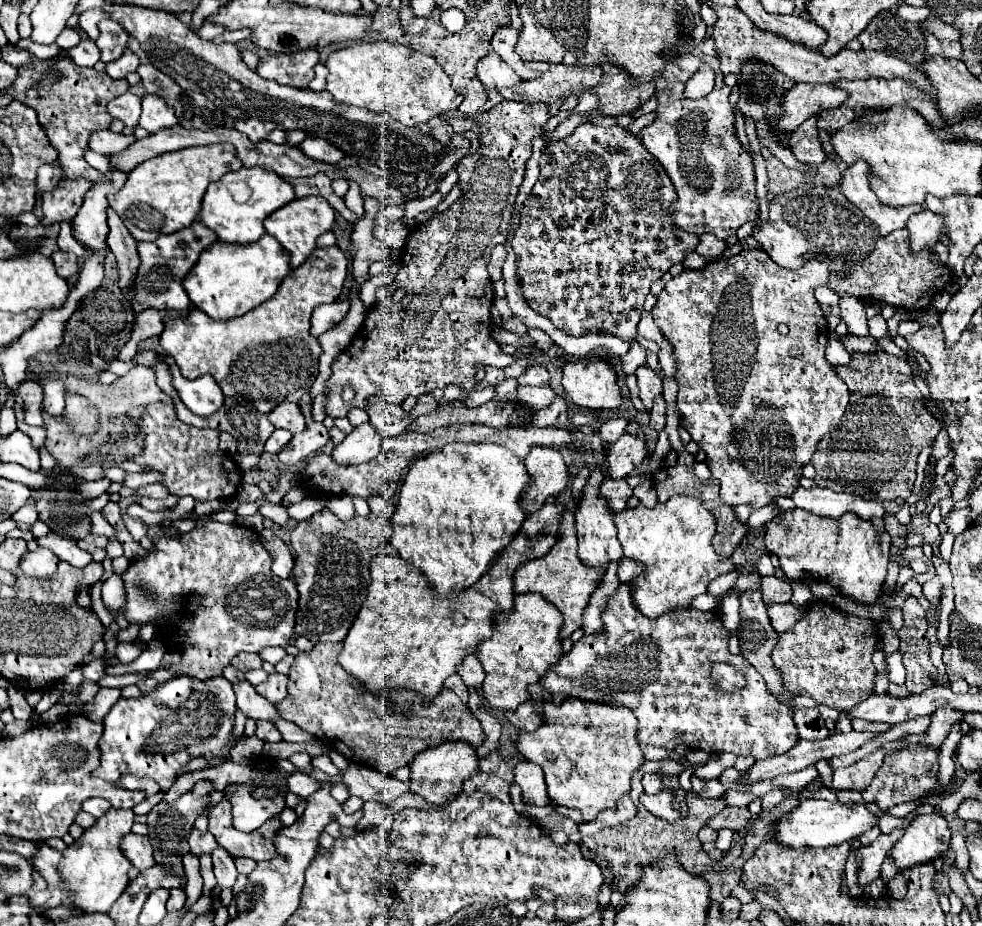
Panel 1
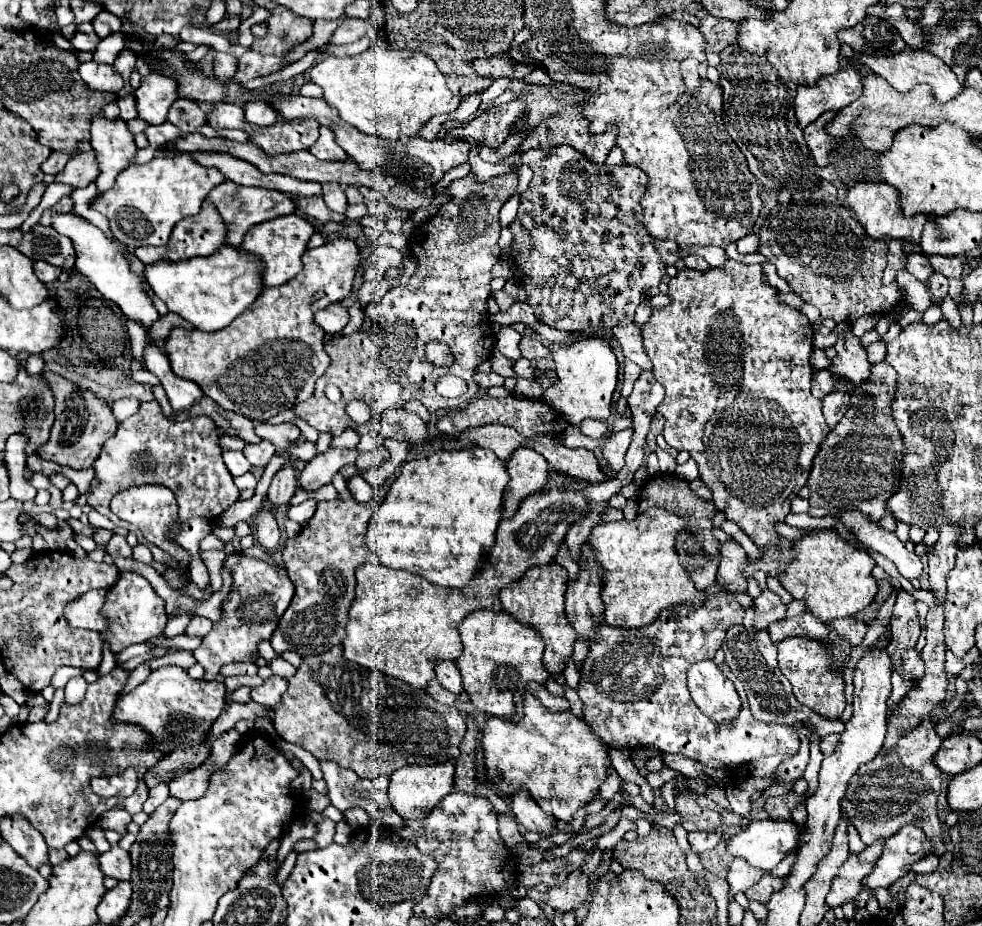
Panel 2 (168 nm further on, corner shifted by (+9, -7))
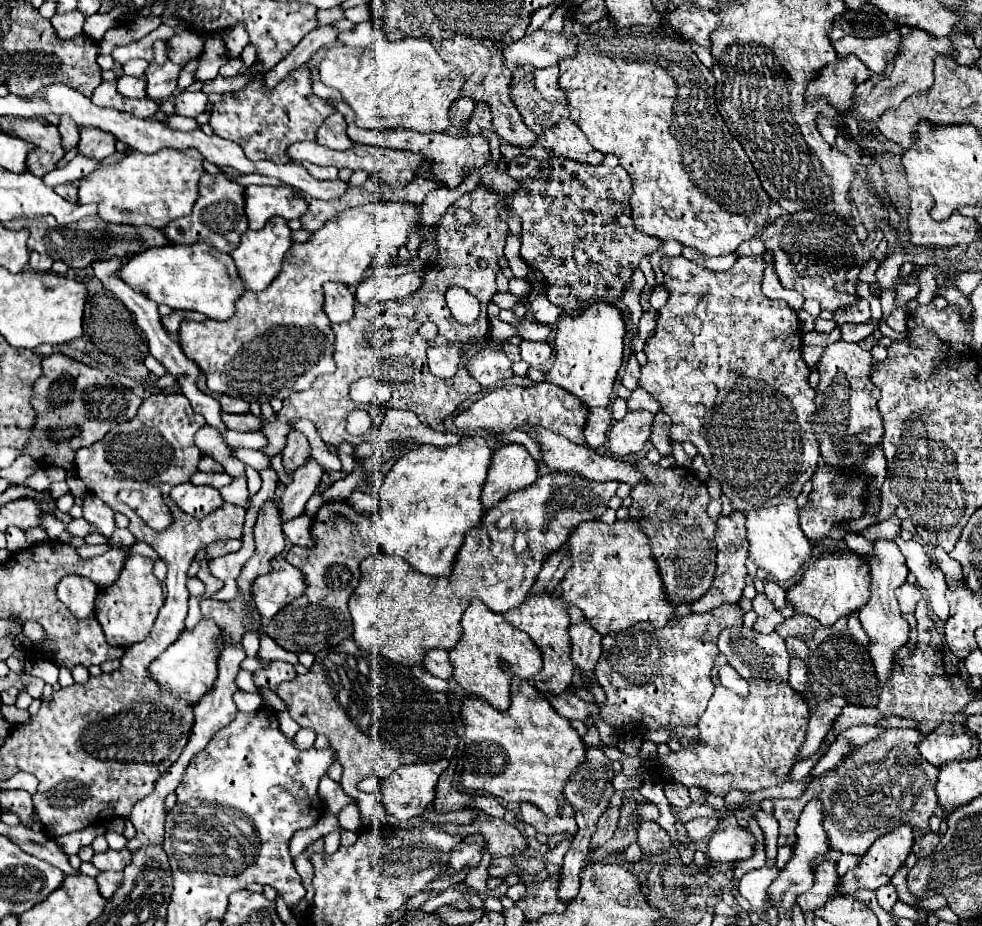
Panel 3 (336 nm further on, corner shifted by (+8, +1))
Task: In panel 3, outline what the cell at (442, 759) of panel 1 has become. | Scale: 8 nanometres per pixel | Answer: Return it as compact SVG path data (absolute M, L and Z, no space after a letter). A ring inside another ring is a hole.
M438 760L438 762L424 762L424 764L410 764L410 766L402 766L398 768L394 774L390 774L386 780L380 782L380 788L378 788L378 798L384 806L384 810L398 818L400 822L408 822L410 818L414 816L420 816L434 800L434 788L436 788L436 782L440 778L440 774L446 770L448 766L448 760Z

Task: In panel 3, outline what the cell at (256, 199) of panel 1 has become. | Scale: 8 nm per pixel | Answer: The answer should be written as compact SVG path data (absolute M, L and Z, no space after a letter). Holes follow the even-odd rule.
M248 186L246 188L246 216L252 230L262 230L262 226L274 218L302 218L306 212L306 200L296 194L290 186Z

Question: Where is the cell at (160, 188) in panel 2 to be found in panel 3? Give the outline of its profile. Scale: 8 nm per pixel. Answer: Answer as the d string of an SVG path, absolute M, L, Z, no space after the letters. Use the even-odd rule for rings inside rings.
M158 150L154 154L132 152L120 162L102 166L84 176L78 186L78 202L96 204L98 216L106 222L164 228L174 218L192 212L198 198L198 178L202 174L202 154L198 150Z

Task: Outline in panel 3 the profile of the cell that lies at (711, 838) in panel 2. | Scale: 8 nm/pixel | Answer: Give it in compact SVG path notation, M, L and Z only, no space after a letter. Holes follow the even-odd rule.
M694 818L690 822L686 822L686 832L688 832L688 838L692 842L698 842L698 840L706 840L714 828L716 828L718 820L716 818Z

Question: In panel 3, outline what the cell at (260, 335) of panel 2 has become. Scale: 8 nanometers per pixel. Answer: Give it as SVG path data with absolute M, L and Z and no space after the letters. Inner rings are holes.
M404 200L372 202L344 210L316 230L306 242L293 243L282 270L262 292L244 292L236 312L224 322L184 320L180 346L204 370L208 388L246 402L288 398L290 392L310 388L314 378L334 372L334 332L322 310L322 285L328 280L358 284L368 266L394 266L398 248L408 244L410 232L422 224L420 208Z

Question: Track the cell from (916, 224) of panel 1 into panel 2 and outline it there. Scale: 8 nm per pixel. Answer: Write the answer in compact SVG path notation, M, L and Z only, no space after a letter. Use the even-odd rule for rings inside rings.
M889 242L889 258L887 258L887 268L883 272L883 284L891 284L895 280L895 274L901 268L905 268L907 246L909 242Z

